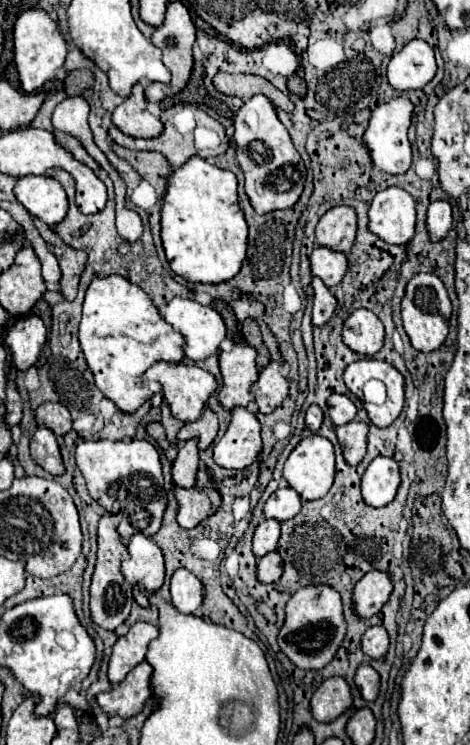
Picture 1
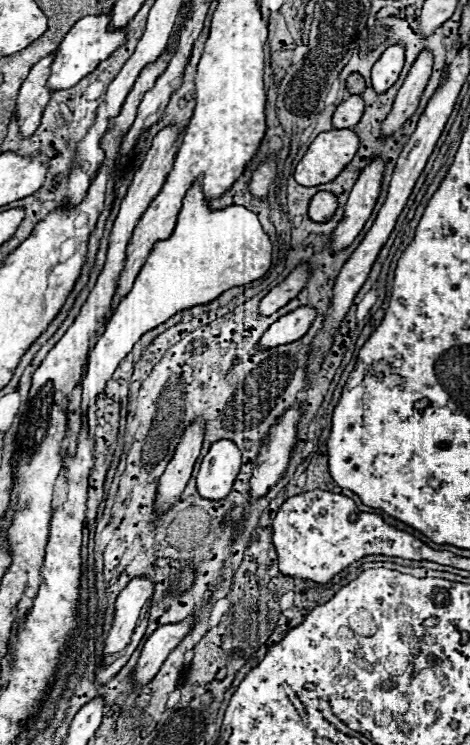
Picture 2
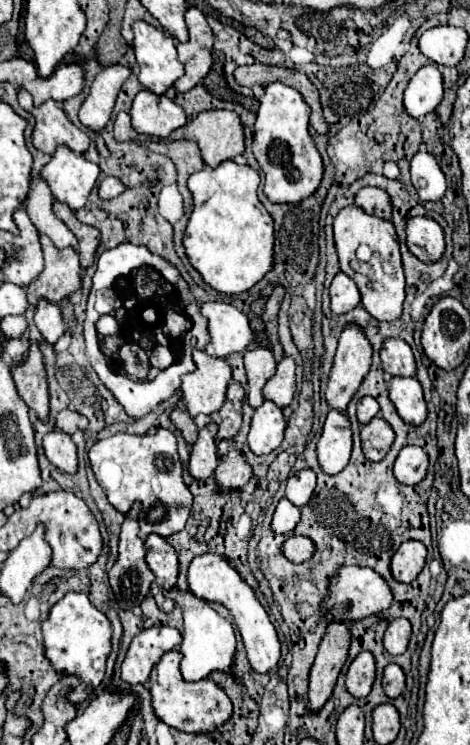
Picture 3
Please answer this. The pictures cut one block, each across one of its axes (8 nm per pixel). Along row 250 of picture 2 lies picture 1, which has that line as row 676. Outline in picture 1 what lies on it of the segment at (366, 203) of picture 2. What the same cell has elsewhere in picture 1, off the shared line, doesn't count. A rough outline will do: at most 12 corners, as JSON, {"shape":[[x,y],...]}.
{"shape":[[344,678],[322,682],[310,700],[316,722],[332,722],[352,704]]}

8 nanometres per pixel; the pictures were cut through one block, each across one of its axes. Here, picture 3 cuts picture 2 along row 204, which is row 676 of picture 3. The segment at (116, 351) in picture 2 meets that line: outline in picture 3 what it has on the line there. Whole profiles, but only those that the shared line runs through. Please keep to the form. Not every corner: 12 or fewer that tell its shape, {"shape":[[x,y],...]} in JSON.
{"shape":[[172,588],[184,616],[182,678],[232,674],[232,624],[206,600]]}

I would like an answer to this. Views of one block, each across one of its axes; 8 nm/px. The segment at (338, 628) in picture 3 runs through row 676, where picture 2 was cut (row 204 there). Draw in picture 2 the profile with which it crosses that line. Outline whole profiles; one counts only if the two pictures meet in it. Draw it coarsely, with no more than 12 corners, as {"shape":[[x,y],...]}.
{"shape":[[318,192],[310,200],[312,222],[326,222],[334,216],[338,200],[330,192]]}

